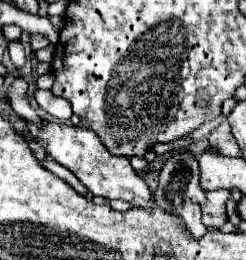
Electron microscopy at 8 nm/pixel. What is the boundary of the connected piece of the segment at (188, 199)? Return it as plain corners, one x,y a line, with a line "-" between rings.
184,152
180,156
174,154
172,158
168,158
164,162
164,166
160,170
160,178
158,178
158,188
154,192
154,200
166,212
180,216
192,236
196,236
196,238
204,236
206,228
202,224
202,204
206,198
204,198
204,190
200,186
200,168
198,168
198,160
194,154
190,154
190,152

